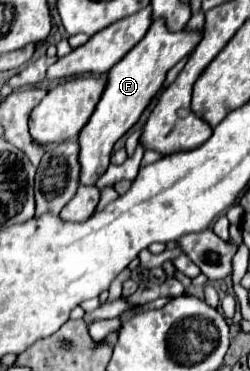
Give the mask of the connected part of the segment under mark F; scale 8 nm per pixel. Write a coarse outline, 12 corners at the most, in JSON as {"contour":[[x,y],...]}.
{"contour":[[153,22],[79,134],[81,186],[201,40]]}

